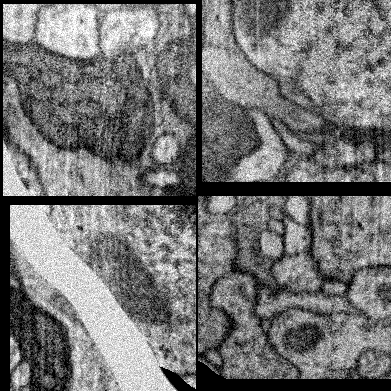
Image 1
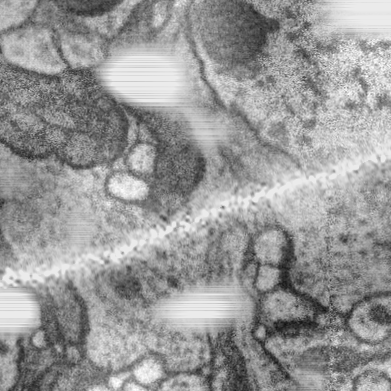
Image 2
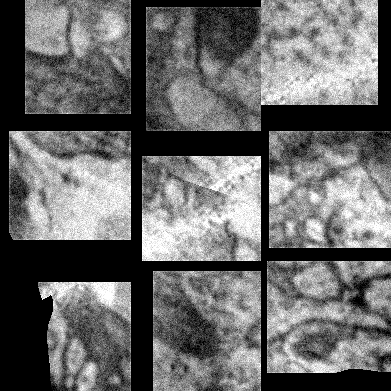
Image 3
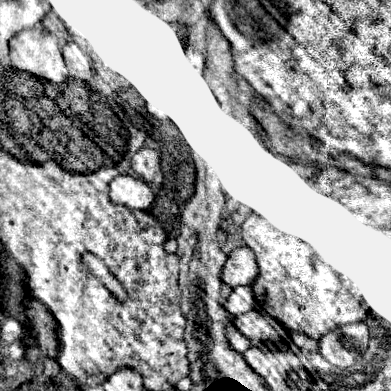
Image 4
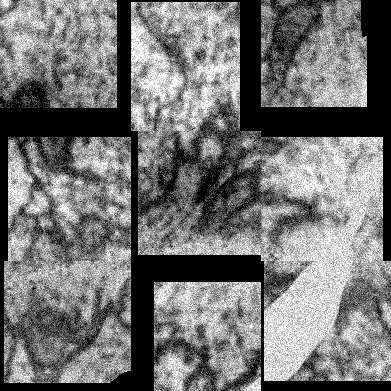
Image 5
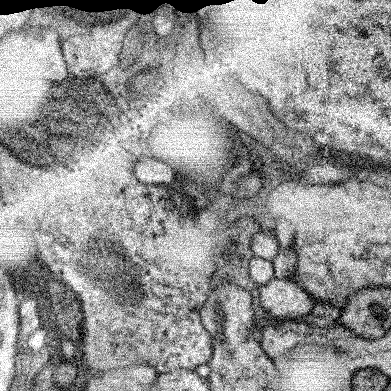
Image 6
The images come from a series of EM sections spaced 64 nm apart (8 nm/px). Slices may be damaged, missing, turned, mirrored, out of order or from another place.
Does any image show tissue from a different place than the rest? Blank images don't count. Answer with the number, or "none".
5

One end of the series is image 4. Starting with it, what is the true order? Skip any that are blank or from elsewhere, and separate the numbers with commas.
4, 2, 6, 1, 3

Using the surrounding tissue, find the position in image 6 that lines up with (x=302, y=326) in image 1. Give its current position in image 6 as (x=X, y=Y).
(x=295, y=344)

